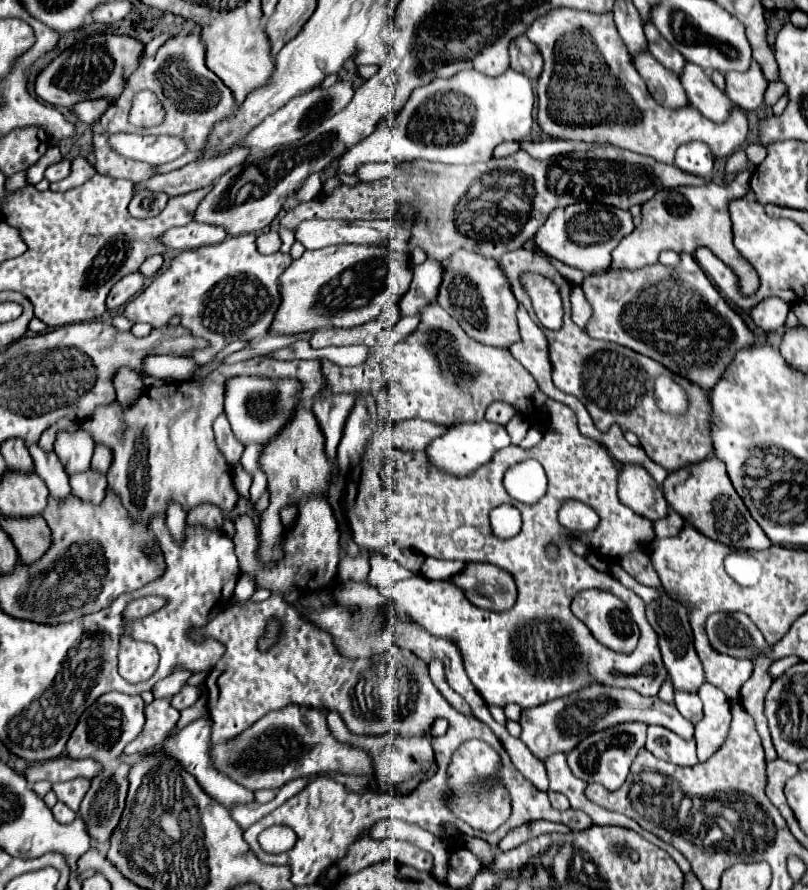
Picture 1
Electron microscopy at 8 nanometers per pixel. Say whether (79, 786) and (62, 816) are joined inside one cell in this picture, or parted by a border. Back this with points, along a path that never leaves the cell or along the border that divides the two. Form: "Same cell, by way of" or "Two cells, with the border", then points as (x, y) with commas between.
Two cells, with the border (57, 801), (67, 804), (72, 810), (74, 810), (74, 812), (78, 813)

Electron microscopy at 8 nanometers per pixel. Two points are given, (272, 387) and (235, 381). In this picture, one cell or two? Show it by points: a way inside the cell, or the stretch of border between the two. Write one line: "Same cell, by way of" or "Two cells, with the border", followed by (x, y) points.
Same cell, by way of (253, 386)

